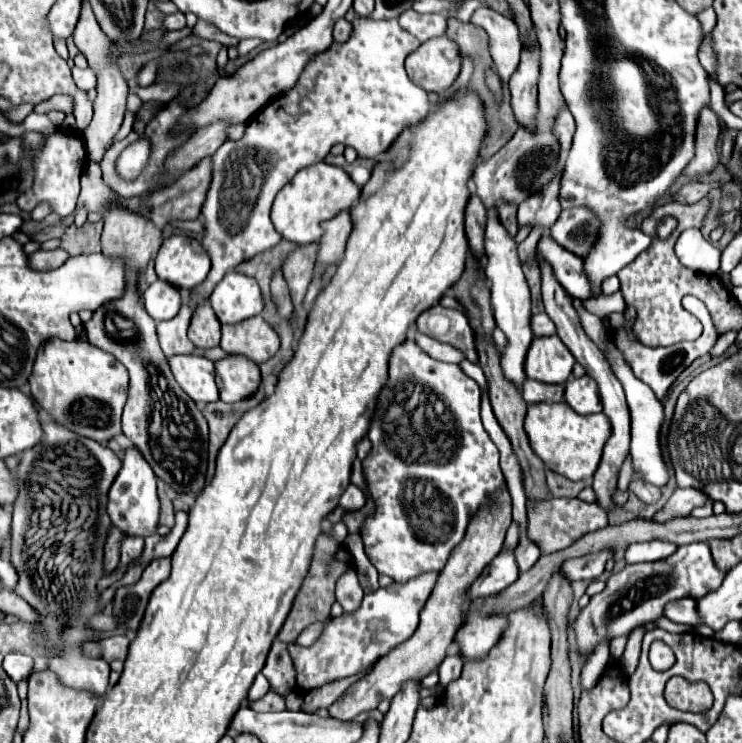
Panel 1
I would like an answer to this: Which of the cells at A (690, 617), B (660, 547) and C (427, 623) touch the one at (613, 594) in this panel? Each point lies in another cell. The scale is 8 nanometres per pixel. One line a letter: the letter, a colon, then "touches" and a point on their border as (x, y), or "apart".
A: touches (675, 600)
B: touches (655, 560)
C: apart

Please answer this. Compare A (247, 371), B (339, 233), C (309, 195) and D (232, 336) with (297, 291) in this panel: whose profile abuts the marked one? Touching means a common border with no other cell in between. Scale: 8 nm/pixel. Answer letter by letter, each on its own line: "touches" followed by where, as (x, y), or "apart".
A: apart
B: touches (316, 252)
C: touches (306, 245)
D: apart

